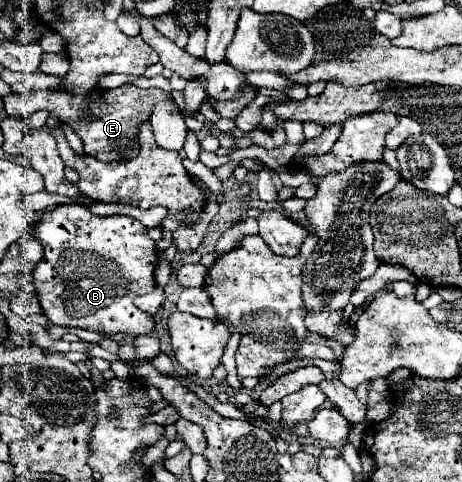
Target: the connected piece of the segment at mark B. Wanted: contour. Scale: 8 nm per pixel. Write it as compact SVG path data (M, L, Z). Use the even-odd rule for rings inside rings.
M61 204L55 210L43 214L35 226L35 236L43 244L45 256L37 264L35 292L39 296L45 316L57 326L75 326L101 334L111 332L131 332L131 334L157 334L155 318L139 310L133 300L155 292L155 266L157 266L157 248L155 240L145 234L145 226L127 216L95 216L81 204Z

